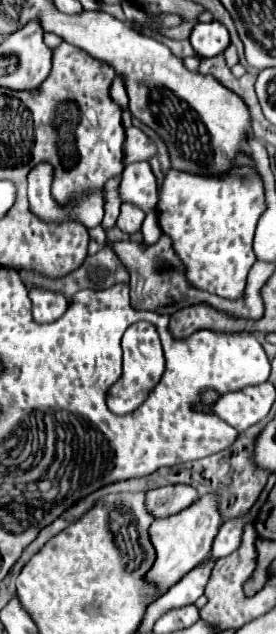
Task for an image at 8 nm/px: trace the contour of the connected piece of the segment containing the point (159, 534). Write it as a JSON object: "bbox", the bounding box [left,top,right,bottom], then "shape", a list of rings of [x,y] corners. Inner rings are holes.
{"bbox":[144,497,220,595],"shape":[[[202,497],[194,501],[188,509],[182,509],[182,513],[154,521],[148,533],[156,551],[156,561],[152,565],[152,571],[144,575],[144,583],[152,585],[156,595],[164,595],[168,587],[176,585],[176,581],[184,577],[184,573],[188,573],[208,557],[218,529],[220,529],[220,513],[216,511],[216,497]]]}

